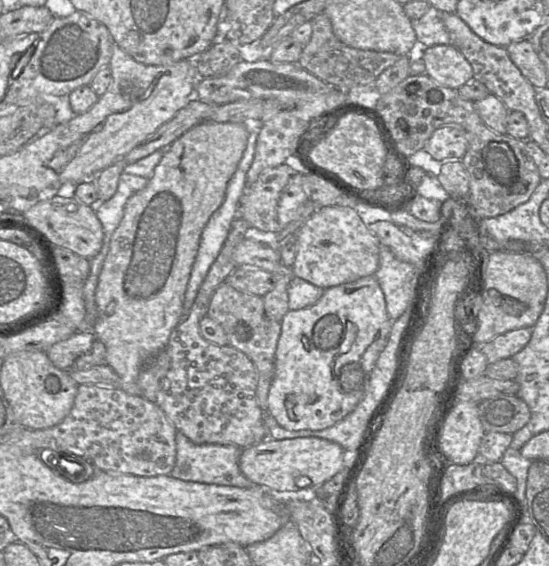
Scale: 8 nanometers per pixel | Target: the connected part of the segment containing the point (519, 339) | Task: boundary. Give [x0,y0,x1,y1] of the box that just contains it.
[480,327,532,364]

